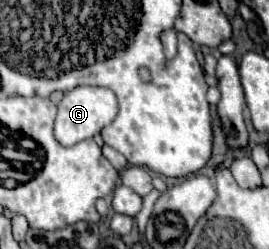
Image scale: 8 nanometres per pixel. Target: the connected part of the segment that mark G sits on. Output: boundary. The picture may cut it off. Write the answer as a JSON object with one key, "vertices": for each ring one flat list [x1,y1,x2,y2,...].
{"vertices":[[76,87,72,91,68,91,64,95,64,99,58,103,58,115,56,115,56,123,54,123,54,137,60,145,64,147,72,147,84,139,94,137,96,133,100,133,106,125,112,123,112,119,116,117,118,111,118,101,116,95,104,87]]}

